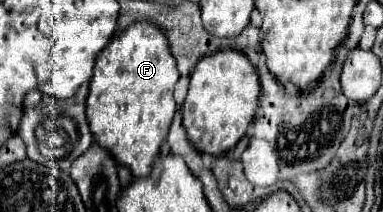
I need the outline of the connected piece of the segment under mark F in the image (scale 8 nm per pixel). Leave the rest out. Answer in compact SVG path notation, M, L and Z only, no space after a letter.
M135 23L133 27L119 31L113 37L113 41L97 55L87 97L87 121L95 141L101 147L109 149L115 161L129 167L135 177L149 175L153 155L161 151L161 143L167 137L177 107L173 97L177 79L179 79L177 61L169 51L169 43L165 43L165 35L161 35L161 31L153 27L153 23Z

